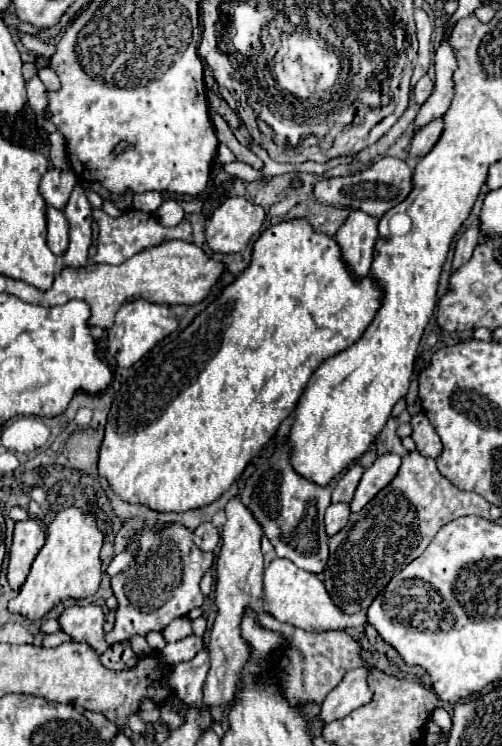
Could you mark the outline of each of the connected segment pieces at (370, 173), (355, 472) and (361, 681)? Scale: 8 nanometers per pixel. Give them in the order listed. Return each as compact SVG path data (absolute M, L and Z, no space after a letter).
M383 157L361 173L345 175L345 177L331 177L315 185L315 197L321 203L335 205L335 207L361 209L375 217L383 217L389 209L393 209L403 199L407 199L411 191L413 191L413 171L407 167L407 163L395 157Z
M353 463L353 465L341 475L341 479L335 483L335 487L333 487L333 499L331 499L331 501L333 501L333 503L339 503L339 501L351 503L351 499L353 499L353 495L355 495L355 489L357 489L361 477L363 477L363 473L365 473L365 467L363 467L361 463Z
M361 665L357 669L347 671L341 683L325 697L319 713L321 721L331 723L335 719L343 719L351 711L373 701L373 691L369 689L369 683L367 683L369 675L371 675L369 665Z

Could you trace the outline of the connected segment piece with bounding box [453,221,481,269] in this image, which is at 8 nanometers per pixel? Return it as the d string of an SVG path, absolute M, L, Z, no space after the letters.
M473 221L457 239L455 257L453 257L453 269L459 269L463 263L467 263L471 259L471 253L475 249L475 245L479 243L479 237L481 237L481 223Z

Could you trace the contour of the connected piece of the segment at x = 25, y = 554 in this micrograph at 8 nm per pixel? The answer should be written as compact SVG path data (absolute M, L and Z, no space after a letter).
M27 519L15 523L15 535L9 549L9 569L7 569L7 579L13 591L21 589L35 555L43 545L45 545L45 531L37 525L37 521Z

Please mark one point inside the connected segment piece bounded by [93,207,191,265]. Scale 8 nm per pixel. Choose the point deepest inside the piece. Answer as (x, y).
(120, 238)

